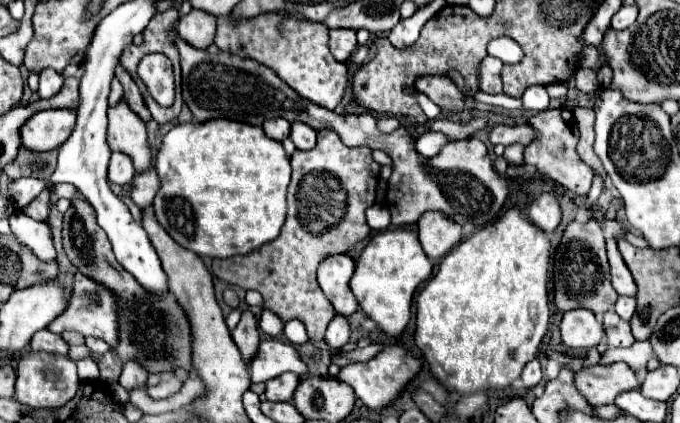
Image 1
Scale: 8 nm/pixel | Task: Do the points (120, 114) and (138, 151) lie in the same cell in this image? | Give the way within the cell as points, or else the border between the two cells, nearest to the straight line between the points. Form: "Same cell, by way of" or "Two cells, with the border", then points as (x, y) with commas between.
Same cell, by way of (124, 132)

